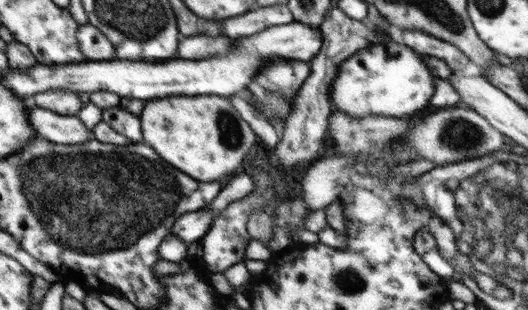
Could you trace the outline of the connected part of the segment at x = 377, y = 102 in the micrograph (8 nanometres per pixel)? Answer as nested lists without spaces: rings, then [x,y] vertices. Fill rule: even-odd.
[[[389,42],[355,52],[339,67],[337,78],[329,87],[332,110],[339,110],[351,118],[365,116],[391,116],[406,118],[423,110],[435,93],[435,80],[427,66],[411,48]]]

